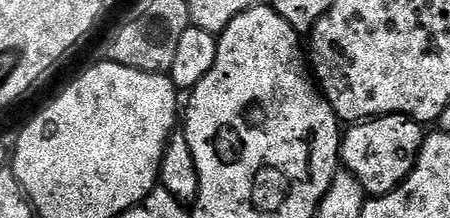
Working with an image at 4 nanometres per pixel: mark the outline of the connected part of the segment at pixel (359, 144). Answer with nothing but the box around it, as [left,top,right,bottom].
[340,116,426,197]

